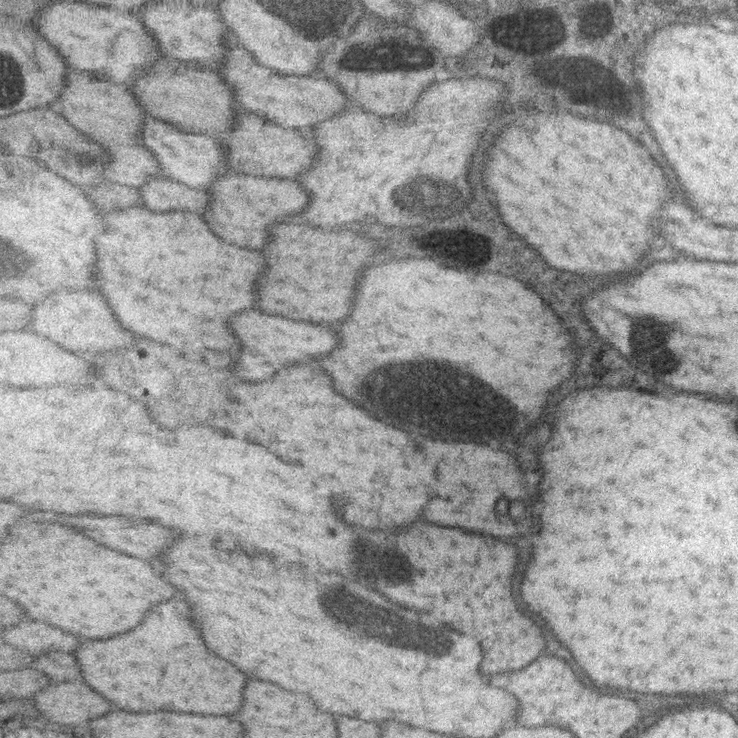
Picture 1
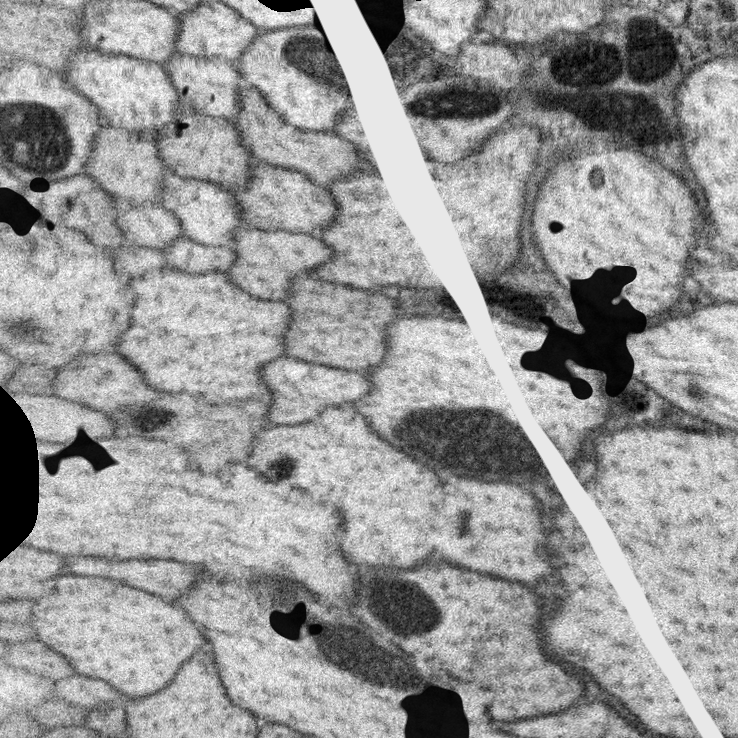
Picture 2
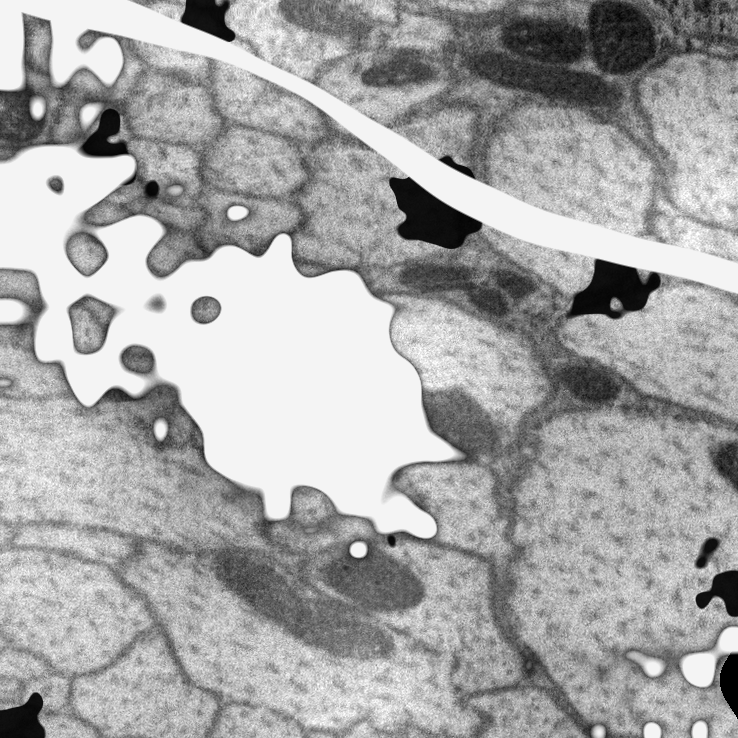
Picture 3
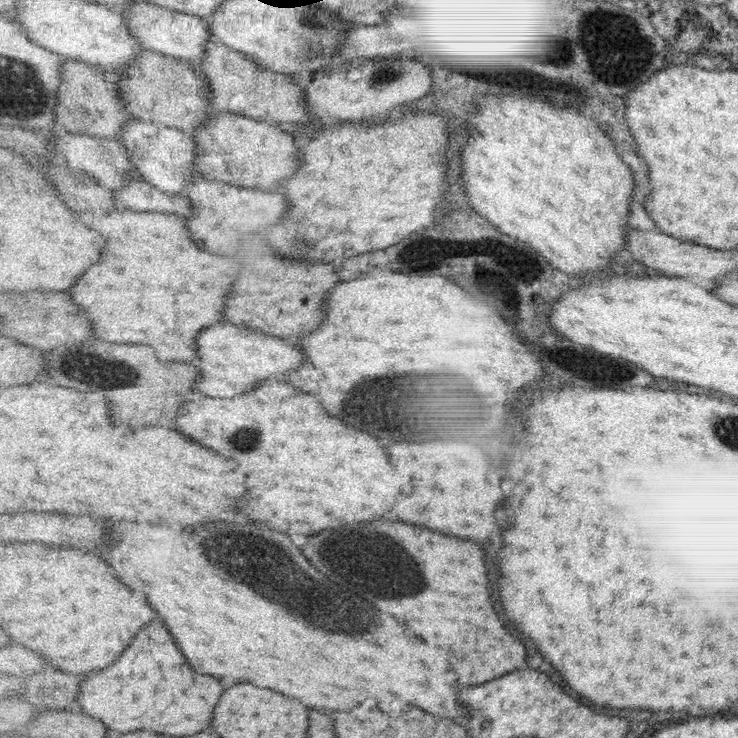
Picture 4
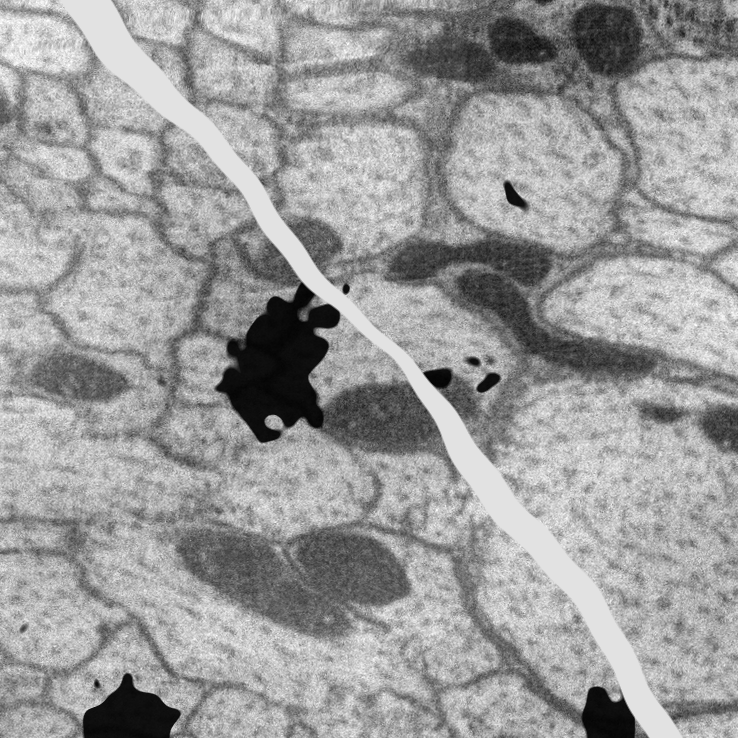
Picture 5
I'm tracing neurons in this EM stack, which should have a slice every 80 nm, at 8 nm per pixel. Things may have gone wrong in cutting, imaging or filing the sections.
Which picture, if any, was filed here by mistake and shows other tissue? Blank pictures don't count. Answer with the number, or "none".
none

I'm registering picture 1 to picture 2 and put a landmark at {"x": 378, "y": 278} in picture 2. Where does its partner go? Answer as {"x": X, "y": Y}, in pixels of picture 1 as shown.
{"x": 336, "y": 219}

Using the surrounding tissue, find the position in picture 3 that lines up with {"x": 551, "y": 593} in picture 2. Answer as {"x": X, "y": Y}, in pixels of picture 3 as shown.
{"x": 521, "y": 572}

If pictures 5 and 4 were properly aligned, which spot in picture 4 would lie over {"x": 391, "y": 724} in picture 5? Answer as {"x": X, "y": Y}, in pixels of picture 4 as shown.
{"x": 400, "y": 722}

